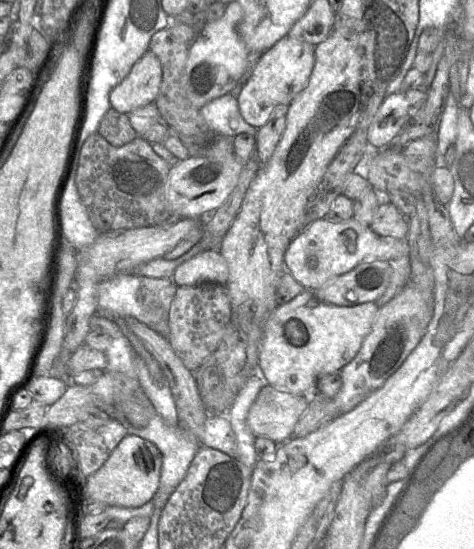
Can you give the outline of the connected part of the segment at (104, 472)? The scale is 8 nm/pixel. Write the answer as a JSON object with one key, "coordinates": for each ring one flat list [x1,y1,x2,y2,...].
{"coordinates":[[127,434,113,450,106,462,84,479,79,495,109,506,140,507,150,502,158,490,162,468,162,454,149,440]]}

